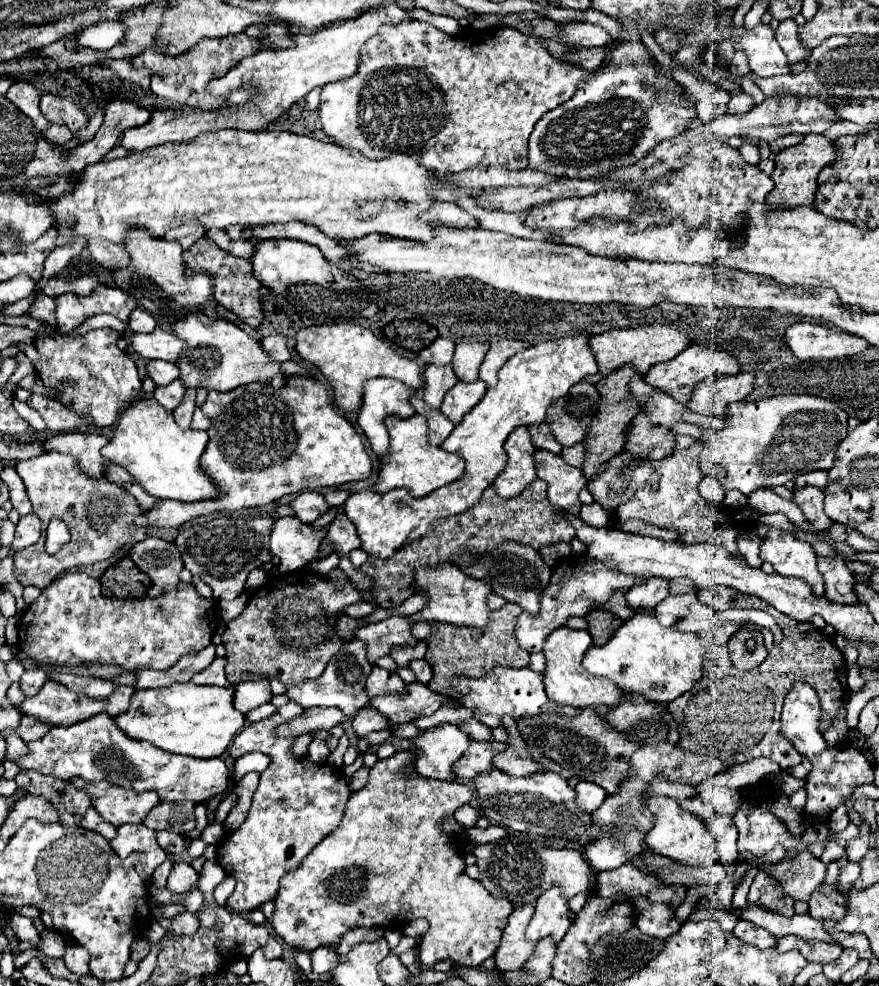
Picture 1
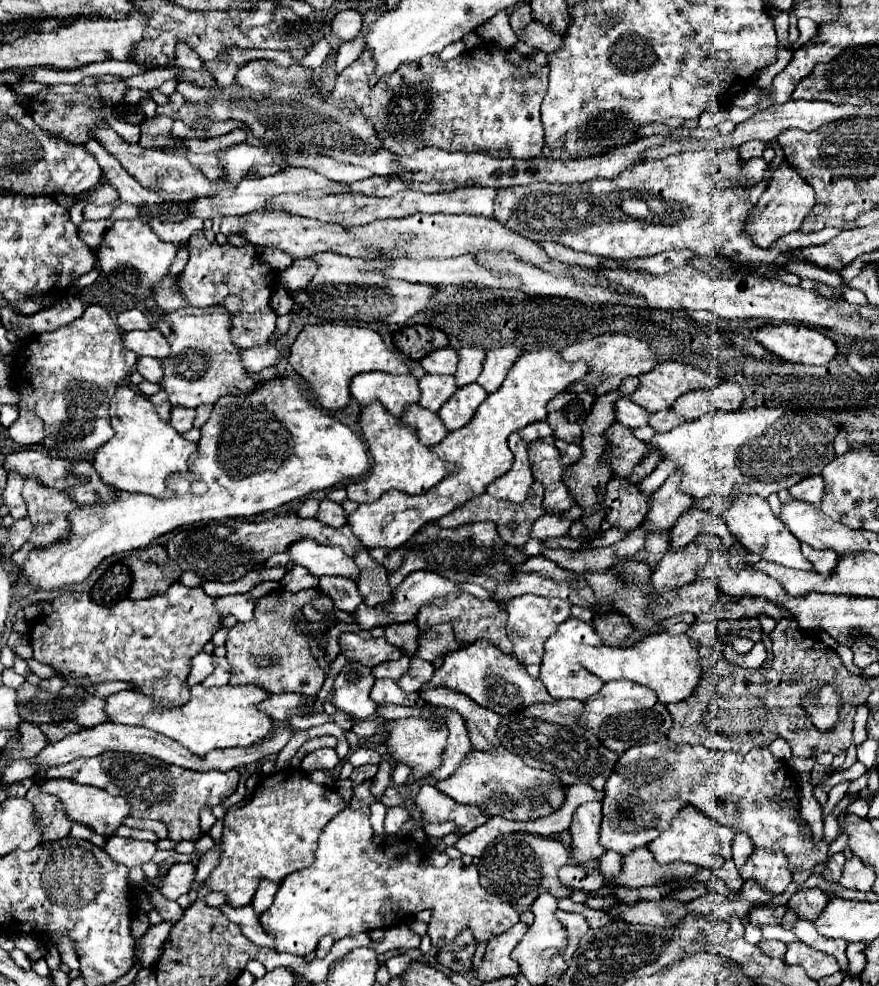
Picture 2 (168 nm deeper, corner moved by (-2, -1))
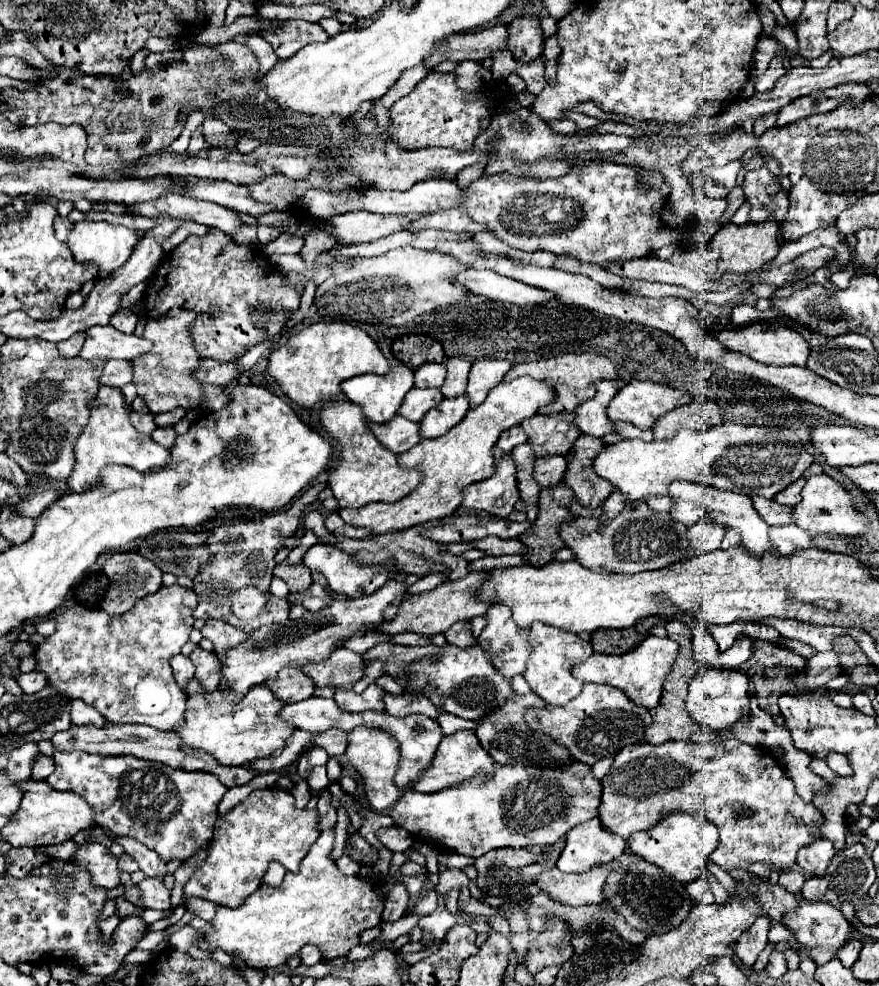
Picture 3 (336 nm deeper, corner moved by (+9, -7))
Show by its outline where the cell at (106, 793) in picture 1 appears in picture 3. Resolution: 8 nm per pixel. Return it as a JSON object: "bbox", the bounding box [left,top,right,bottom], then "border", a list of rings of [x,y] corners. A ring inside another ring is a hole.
{"bbox":[2,781,94,847],"border":[[[26,781],[16,783],[22,791],[22,801],[14,817],[2,829],[2,841],[8,841],[12,847],[40,847],[40,845],[56,845],[72,839],[78,831],[88,825],[94,825],[92,809],[84,799],[72,795],[70,791],[56,791],[44,781]]]}

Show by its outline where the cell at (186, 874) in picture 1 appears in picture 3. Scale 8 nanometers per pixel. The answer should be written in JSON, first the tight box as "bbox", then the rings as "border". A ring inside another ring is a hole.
{"bbox":[138,877,170,911],"border":[[[146,877],[138,883],[142,891],[142,905],[140,909],[158,909],[168,911],[170,909],[170,891],[164,887],[164,881],[160,877]]]}

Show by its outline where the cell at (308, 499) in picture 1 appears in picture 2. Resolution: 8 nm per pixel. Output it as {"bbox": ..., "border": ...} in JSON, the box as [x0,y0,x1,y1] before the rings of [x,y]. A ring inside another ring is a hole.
{"bbox":[315,499,347,527],"border":[[[323,499],[319,503],[319,511],[317,511],[315,519],[319,519],[321,523],[325,523],[329,527],[341,527],[341,525],[347,523],[347,517],[343,513],[343,507],[339,503],[329,501],[329,499]]]}

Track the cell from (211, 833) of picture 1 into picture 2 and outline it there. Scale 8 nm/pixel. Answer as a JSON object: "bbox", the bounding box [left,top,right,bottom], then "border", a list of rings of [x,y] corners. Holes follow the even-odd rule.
{"bbox":[105,835,159,887],"border":[[[111,835],[107,839],[105,851],[111,855],[113,861],[127,865],[129,867],[129,877],[133,885],[145,887],[145,873],[143,873],[143,863],[151,861],[151,857],[159,851],[157,843],[153,841],[141,841],[141,839],[133,839],[133,837],[119,837],[119,835]]]}

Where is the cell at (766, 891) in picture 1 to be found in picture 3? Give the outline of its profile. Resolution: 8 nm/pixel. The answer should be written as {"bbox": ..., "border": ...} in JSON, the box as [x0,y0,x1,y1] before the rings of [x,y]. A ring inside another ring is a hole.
{"bbox":[734,917,768,969],"border":[[[758,917],[746,931],[740,935],[740,939],[734,943],[734,953],[742,961],[744,969],[750,969],[754,961],[758,959],[760,951],[768,945],[768,917]]]}

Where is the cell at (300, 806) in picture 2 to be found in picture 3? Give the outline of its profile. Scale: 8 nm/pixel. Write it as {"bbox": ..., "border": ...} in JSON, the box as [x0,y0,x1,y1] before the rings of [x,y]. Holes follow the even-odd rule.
{"bbox":[184,787,318,905],"border":[[[276,787],[256,789],[214,825],[214,839],[206,861],[194,871],[184,887],[184,897],[202,897],[218,905],[240,905],[252,895],[268,869],[270,861],[280,861],[288,871],[296,871],[300,859],[318,839],[316,809],[296,809],[290,791]]]}

